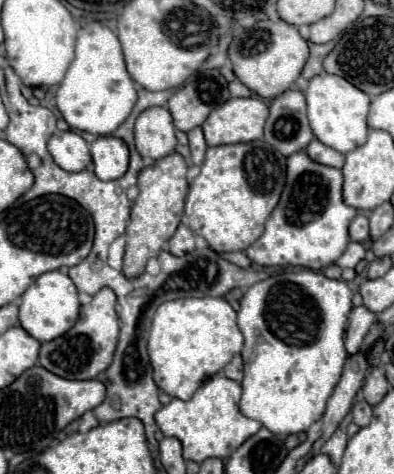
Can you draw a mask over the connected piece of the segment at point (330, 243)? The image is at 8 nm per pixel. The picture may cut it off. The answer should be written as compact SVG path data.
M306 152L292 154L280 202L270 214L264 234L246 250L248 258L262 266L302 266L310 270L334 264L350 242L348 224L356 216L356 210L344 204L342 178L338 168L322 166L310 160Z

